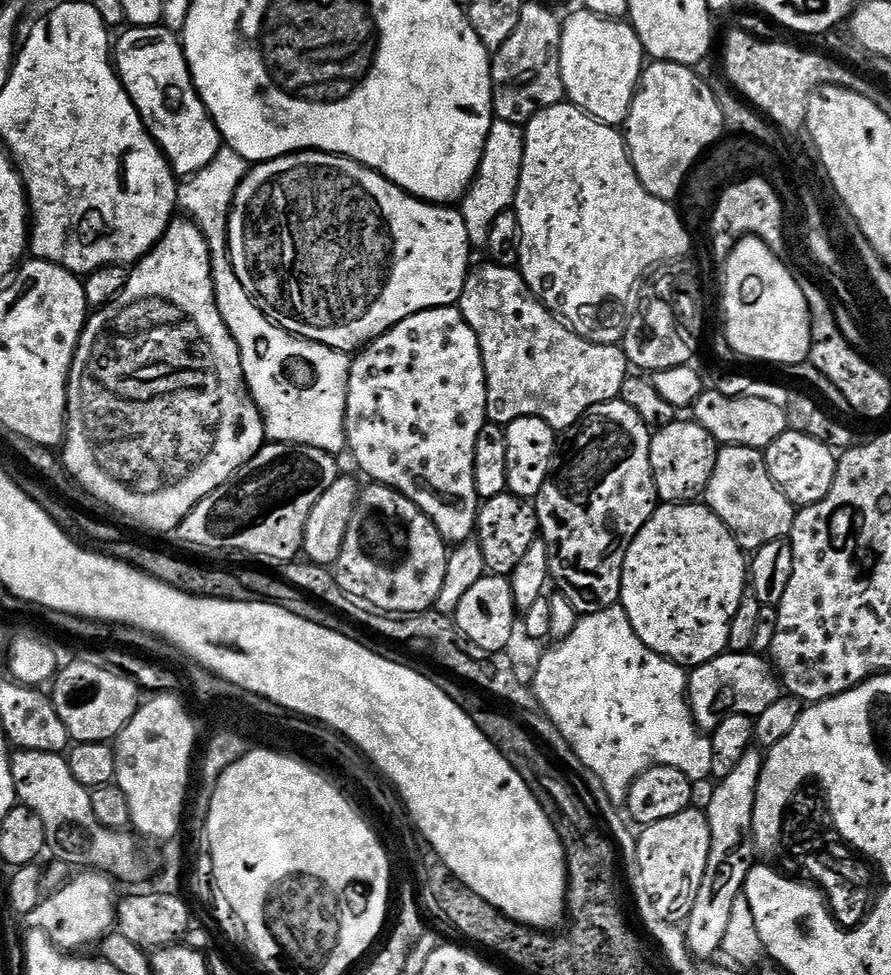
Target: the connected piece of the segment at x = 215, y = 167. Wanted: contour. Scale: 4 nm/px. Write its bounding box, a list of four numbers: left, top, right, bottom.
[176,146,350,454]

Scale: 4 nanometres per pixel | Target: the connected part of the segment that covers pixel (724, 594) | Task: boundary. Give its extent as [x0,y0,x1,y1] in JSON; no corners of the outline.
[619,502,750,670]

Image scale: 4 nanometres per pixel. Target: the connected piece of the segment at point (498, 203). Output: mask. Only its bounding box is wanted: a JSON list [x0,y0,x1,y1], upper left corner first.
[458,119,524,249]

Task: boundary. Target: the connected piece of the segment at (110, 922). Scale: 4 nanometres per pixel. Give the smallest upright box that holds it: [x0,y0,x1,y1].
[34,870,118,950]

